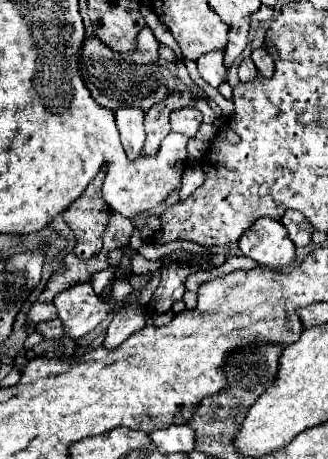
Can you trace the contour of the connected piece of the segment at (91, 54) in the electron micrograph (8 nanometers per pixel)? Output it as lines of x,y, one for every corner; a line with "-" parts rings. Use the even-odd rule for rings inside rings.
148,26
140,32
138,48
130,56
112,52
96,38
86,38
82,46
82,78
94,100
110,110
118,110
122,106
148,110
150,106
162,102
176,88
176,76
158,66
158,40

